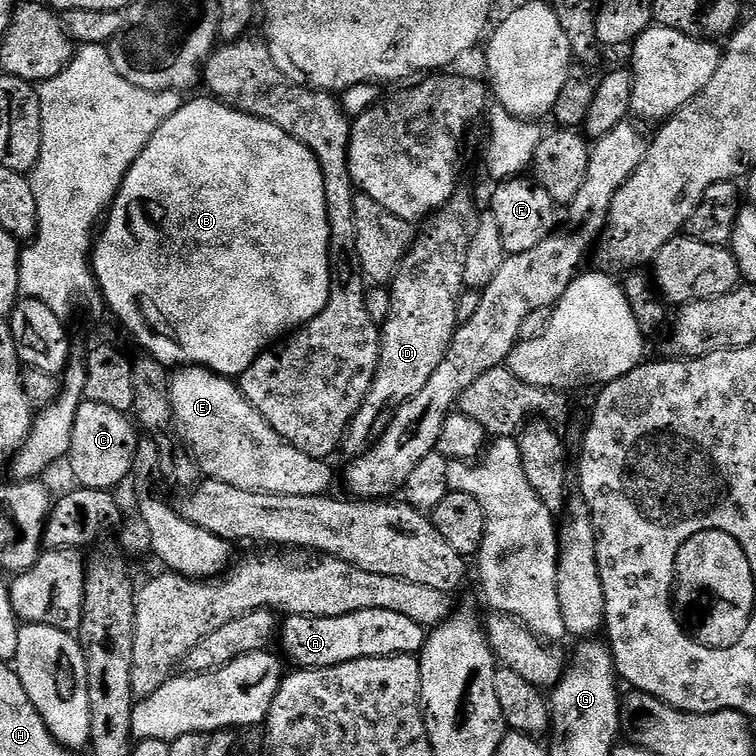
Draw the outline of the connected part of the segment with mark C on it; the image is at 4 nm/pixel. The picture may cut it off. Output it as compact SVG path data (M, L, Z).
M84 400L76 411L74 434L67 455L79 487L103 492L113 490L123 479L131 477L136 467L136 451L141 442L136 432L137 425L129 413L102 406L102 402Z

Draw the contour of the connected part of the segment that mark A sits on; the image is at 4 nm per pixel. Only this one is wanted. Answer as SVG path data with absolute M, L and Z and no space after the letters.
M358 610L338 618L288 616L285 621L278 628L279 651L288 664L300 670L329 668L361 658L410 656L419 653L426 639L426 630L418 622L391 610Z

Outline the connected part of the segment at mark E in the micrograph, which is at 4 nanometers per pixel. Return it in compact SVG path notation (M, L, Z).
M184 366L171 373L169 394L173 404L173 418L179 439L195 460L201 473L207 479L226 482L226 486L238 486L238 490L286 494L287 496L322 496L333 491L332 472L323 460L316 460L310 454L302 454L284 441L266 422L258 410L244 397L235 379L220 376L209 368Z

